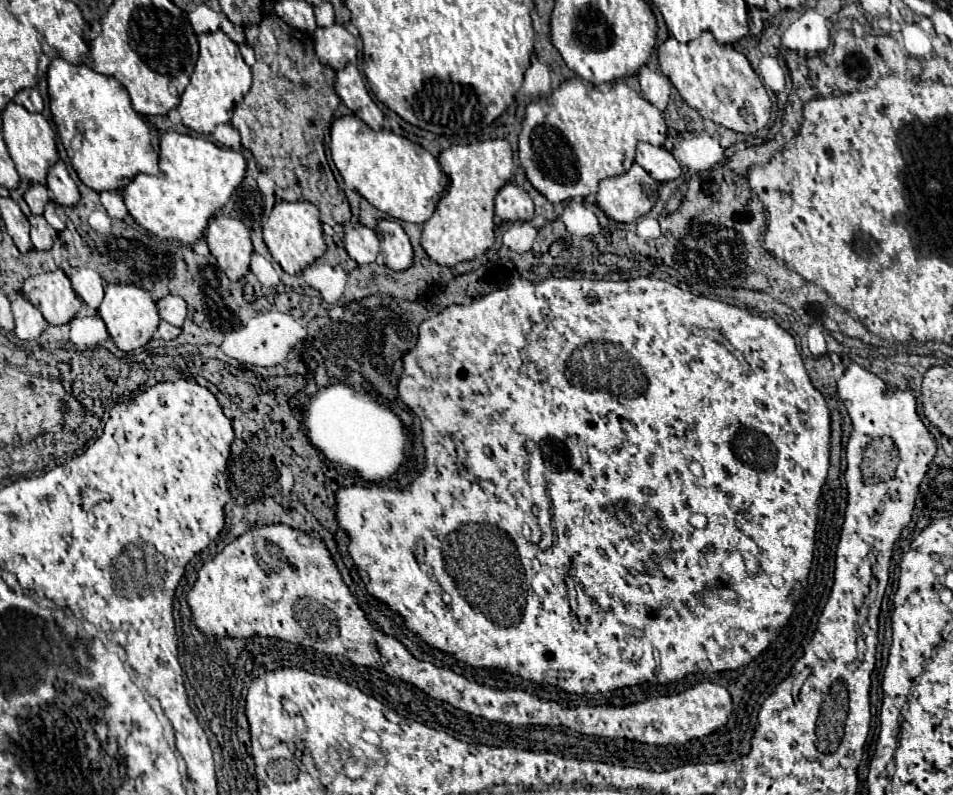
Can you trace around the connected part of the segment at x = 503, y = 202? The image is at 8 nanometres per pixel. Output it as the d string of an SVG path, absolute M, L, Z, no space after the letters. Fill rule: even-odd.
M509 182L495 196L495 216L503 222L527 222L533 218L533 200L521 186Z

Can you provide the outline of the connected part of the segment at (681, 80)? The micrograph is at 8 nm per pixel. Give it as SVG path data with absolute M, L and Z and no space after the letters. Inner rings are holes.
M669 32L669 40L659 46L659 68L677 88L681 98L703 118L741 134L755 134L767 126L771 100L763 82L741 52L733 46L717 44L709 32L683 43L677 42Z

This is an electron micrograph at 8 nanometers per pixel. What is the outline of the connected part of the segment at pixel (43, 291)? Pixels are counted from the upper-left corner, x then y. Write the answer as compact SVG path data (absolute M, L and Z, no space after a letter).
M63 270L27 278L21 292L53 326L69 324L81 308L81 300Z

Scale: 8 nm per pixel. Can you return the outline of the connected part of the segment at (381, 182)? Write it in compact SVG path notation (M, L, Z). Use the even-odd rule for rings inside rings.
M355 114L333 120L331 158L347 188L361 194L381 212L403 222L427 222L447 188L447 178L439 162L425 148L391 130L371 130Z

